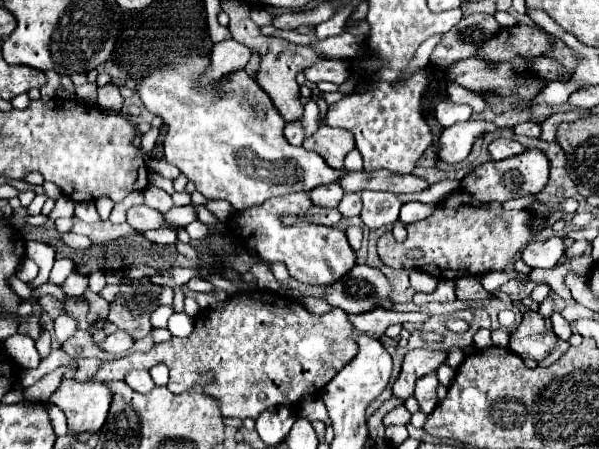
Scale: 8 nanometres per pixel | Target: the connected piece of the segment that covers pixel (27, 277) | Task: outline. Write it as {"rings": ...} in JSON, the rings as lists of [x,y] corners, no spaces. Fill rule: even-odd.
{"rings":[[[25,257],[25,259],[21,261],[21,265],[19,265],[17,273],[21,273],[21,279],[23,279],[25,283],[29,283],[29,281],[33,281],[33,279],[37,277],[39,267],[37,267],[37,263],[35,263],[35,261],[31,261],[31,259],[27,259],[27,257]]]}

